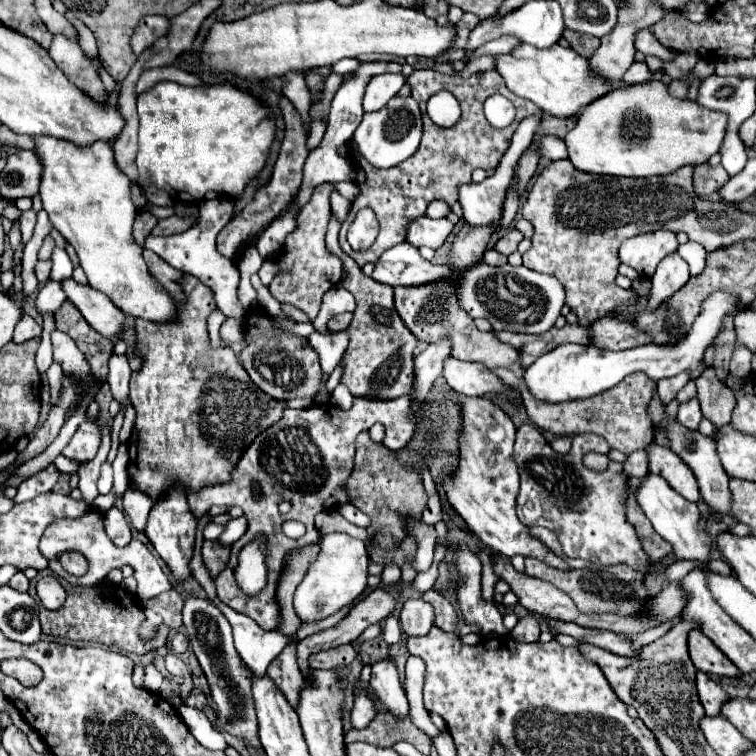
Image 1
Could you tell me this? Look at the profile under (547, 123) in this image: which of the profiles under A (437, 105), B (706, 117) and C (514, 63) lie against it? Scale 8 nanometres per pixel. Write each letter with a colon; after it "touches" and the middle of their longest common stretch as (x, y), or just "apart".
A: apart
B: touches (573, 127)
C: touches (559, 117)

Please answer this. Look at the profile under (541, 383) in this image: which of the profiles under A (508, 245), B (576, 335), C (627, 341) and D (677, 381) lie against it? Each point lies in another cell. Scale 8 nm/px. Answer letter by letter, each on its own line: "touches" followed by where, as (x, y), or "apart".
A: apart
B: touches (553, 349)
C: touches (618, 350)
D: touches (675, 375)

